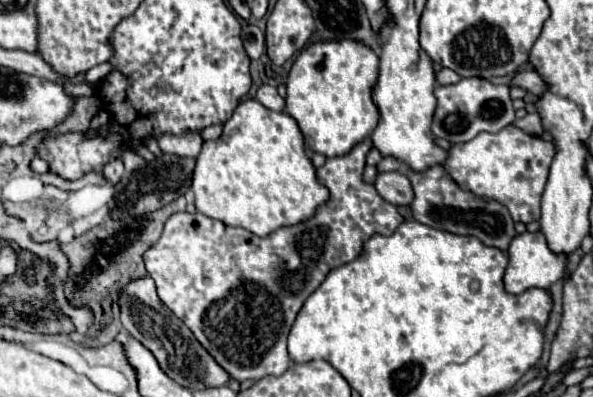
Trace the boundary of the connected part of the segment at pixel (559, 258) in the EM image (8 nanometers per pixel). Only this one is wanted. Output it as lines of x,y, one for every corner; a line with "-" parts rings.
524,232
518,234
508,248
508,268
504,274
504,284
510,294
522,294
528,288
550,288
556,280
564,278
566,270
566,254
554,254
548,244
544,234
538,232

